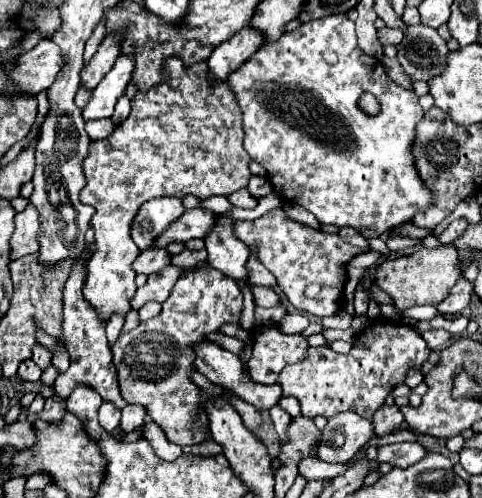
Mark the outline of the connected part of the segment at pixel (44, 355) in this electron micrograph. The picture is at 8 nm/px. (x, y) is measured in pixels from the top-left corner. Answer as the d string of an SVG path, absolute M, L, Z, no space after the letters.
M41 345L33 347L33 355L31 355L31 359L33 359L41 369L47 369L47 367L51 365L51 353L49 353L45 347L41 347Z

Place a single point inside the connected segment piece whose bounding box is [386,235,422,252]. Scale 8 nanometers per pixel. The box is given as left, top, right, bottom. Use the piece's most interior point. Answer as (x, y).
(398, 243)

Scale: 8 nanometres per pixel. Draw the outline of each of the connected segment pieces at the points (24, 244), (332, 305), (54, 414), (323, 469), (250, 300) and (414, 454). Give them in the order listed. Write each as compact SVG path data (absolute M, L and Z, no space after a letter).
M29 203L25 211L15 215L15 231L11 235L9 247L11 247L11 261L37 253L39 243L37 243L37 231L39 231L39 219L37 219L37 209Z
M273 209L255 221L239 221L239 223L235 223L235 233L245 245L255 247L259 251L259 261L275 275L277 285L287 295L289 303L295 309L305 311L309 315L317 315L317 317L331 317L331 315L337 315L341 311L343 285L345 285L345 265L353 257L369 251L369 249L357 251L357 247L353 247L351 243L345 243L339 235L329 235L329 233L323 233L319 229L311 229L303 223L297 223L297 221L289 219L283 209Z
M49 397L41 413L31 415L31 419L43 419L47 423L61 423L65 417L65 401L61 397Z
M305 457L305 459L301 459L301 463L297 467L299 467L299 475L305 477L307 481L311 481L311 479L333 479L333 477L337 477L337 473L341 475L353 463L357 463L357 461L349 461L347 465L329 465L321 459Z
M239 283L239 287L241 287L241 293L243 293L244 298L239 325L241 329L252 330L255 326L254 309L256 305L251 287L245 285L245 283Z
M393 443L393 445L383 445L377 449L375 465L379 467L381 463L389 463L393 467L409 467L417 463L421 457L425 457L425 447L421 443Z

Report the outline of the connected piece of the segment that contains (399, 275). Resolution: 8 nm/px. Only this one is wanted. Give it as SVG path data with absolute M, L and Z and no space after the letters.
M441 245L439 249L419 247L411 255L383 261L375 273L375 285L395 299L397 312L401 313L413 305L441 303L459 277L461 277L461 267L457 261L457 249L453 245Z

